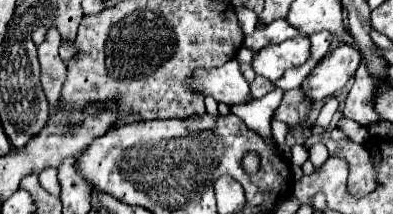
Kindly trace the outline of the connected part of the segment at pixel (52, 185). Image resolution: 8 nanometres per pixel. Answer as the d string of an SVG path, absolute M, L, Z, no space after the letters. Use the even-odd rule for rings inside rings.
M55 167L39 173L39 181L41 181L41 187L45 191L49 191L51 195L59 195L59 179L57 179L57 169Z

